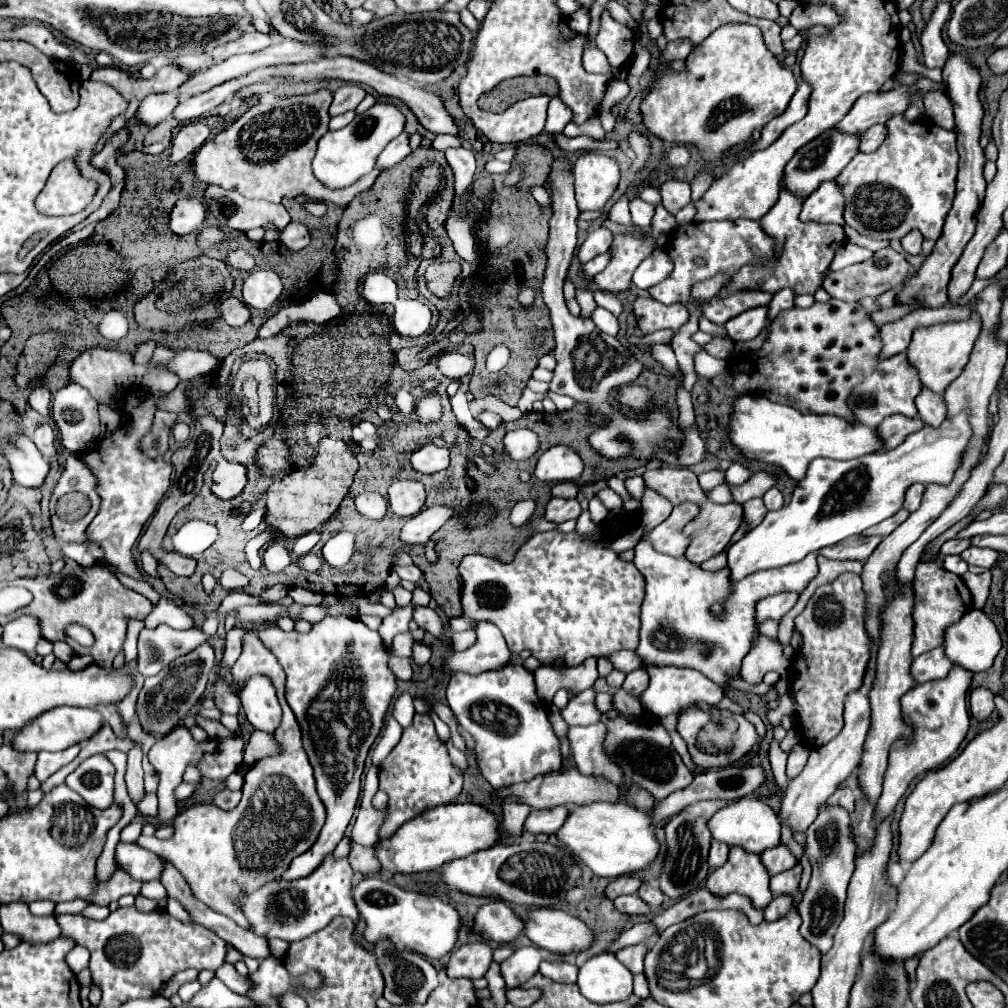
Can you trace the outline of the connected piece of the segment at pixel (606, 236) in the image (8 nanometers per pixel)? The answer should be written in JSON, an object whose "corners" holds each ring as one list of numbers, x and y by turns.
{"corners":[[599,227,589,233,578,250,577,256,582,264,597,256,597,251,607,251,613,241,613,234,605,227]]}

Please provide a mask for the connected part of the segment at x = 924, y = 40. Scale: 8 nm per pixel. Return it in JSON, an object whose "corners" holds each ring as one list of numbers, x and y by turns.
{"corners":[[942,1,938,3,930,23,924,27,924,33,920,37,920,43,922,43,922,51,924,51,924,61,928,67,938,67,942,69,946,59,948,59,948,47,946,43,942,41,942,35,940,35,940,29,942,25,946,23,946,19,950,17,950,9,952,5,948,1]]}

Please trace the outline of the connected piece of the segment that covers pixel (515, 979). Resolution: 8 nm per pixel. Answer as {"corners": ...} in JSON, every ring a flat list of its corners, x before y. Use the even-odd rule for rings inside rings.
{"corners":[[520,947,514,951,512,957,500,963,500,975,504,977,504,983,508,989,520,987,538,971,538,965,542,961,554,961,554,959,564,961,564,957,550,955,540,947]]}

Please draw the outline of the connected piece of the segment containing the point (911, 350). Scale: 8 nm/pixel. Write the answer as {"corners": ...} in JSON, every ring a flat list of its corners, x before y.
{"corners":[[972,313,972,317,966,321,952,321,952,323,940,323,940,325,916,329,906,353,912,365,920,371,922,385,932,389,934,393,944,393,944,389,962,373,964,365,968,363,980,331,982,331,982,321,978,313]]}

